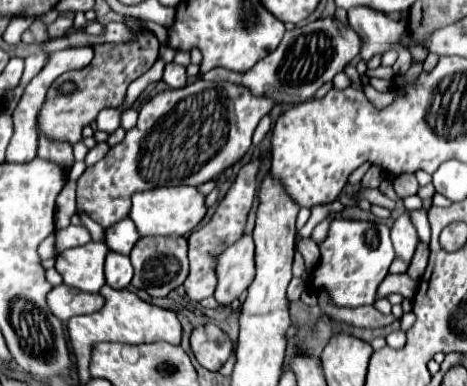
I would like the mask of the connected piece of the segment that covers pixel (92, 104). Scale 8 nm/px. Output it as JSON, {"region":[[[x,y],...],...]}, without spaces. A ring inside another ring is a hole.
{"region":[[[128,22],[128,26],[138,32],[136,42],[94,46],[94,60],[86,68],[64,73],[51,85],[48,96],[40,108],[40,114],[38,114],[38,130],[44,136],[48,136],[48,140],[76,144],[80,140],[82,128],[86,124],[92,124],[102,108],[122,106],[124,98],[126,98],[126,88],[130,86],[130,82],[136,80],[138,76],[142,76],[146,70],[150,70],[150,66],[156,62],[156,58],[158,58],[156,48],[160,48],[160,42],[156,40],[156,36],[138,30],[130,22]],[[68,80],[76,82],[76,86],[78,86],[76,92],[68,94],[68,96],[56,94],[56,86],[59,86],[62,81]]]}

